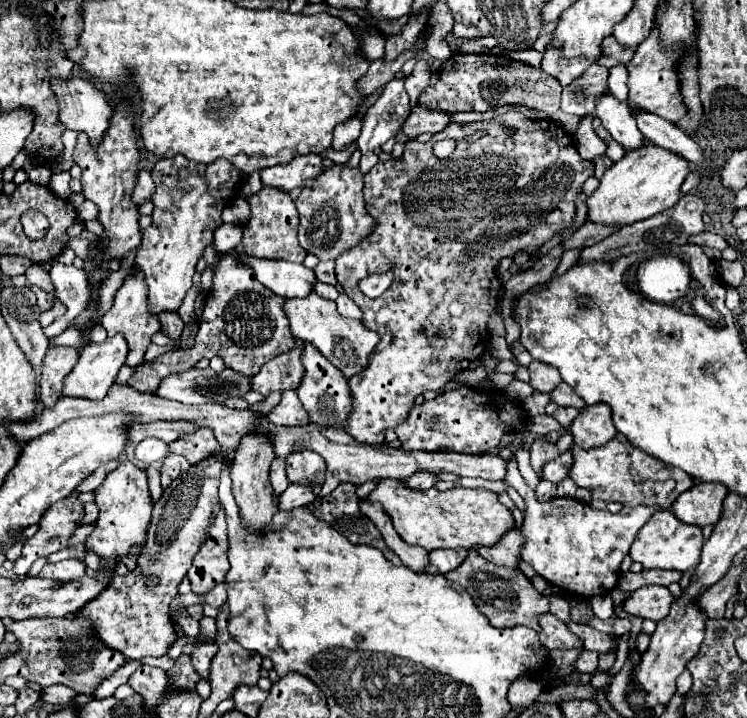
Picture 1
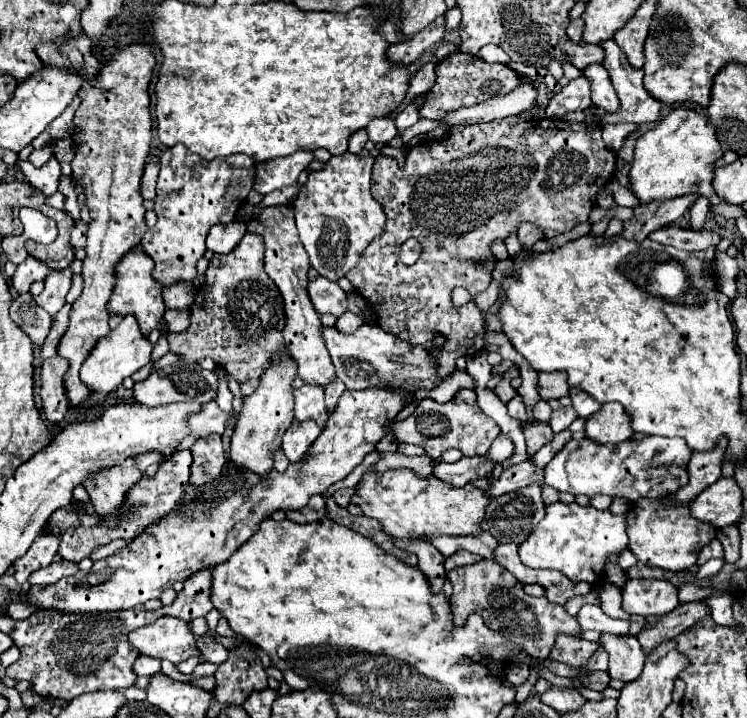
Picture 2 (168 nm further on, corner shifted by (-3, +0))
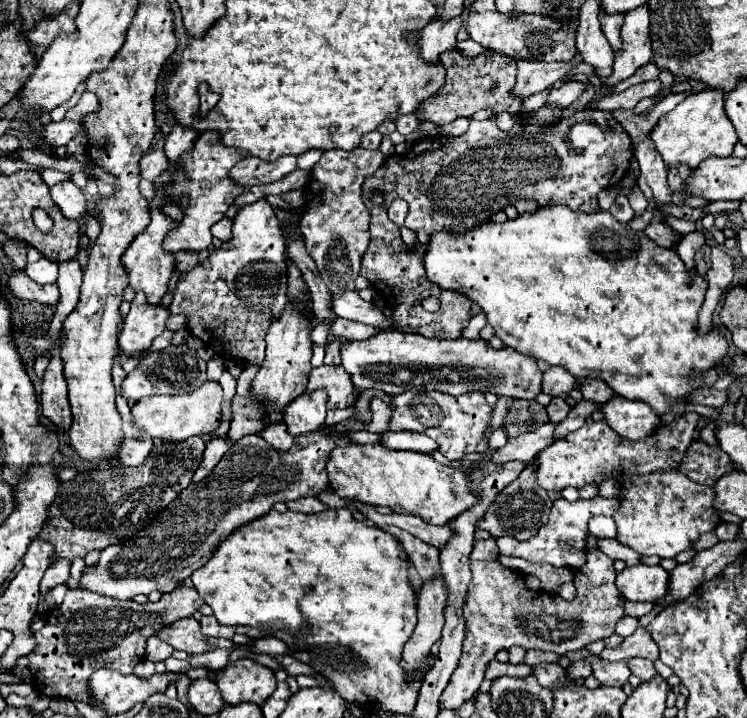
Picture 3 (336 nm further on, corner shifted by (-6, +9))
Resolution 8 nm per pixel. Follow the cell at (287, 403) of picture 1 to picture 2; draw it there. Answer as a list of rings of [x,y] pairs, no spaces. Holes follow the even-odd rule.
[[[303,384],[295,390],[295,418],[299,422],[313,418],[319,426],[327,422],[329,410],[325,406],[325,390],[319,384]]]

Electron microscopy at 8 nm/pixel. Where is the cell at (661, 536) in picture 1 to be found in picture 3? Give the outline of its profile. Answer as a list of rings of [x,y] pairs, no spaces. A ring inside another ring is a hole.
[[[668,469],[644,477],[628,479],[620,489],[620,509],[612,515],[618,525],[618,541],[640,555],[676,557],[692,547],[702,533],[720,525],[720,515],[712,507],[714,489],[694,483],[684,473]]]

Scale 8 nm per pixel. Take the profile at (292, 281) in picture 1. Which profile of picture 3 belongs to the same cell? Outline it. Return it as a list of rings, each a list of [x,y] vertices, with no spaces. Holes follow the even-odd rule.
[[[344,291],[344,293],[332,295],[330,305],[338,317],[360,321],[360,323],[366,323],[372,327],[392,329],[392,323],[382,317],[382,313],[374,307],[374,303],[360,299],[360,295],[356,291]]]

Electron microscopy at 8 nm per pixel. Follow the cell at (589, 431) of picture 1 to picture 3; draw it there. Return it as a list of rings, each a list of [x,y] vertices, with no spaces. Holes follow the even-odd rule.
[[[612,397],[600,407],[604,421],[624,439],[636,441],[648,437],[656,427],[660,427],[660,417],[654,415],[648,405],[640,401],[628,401],[624,397]]]

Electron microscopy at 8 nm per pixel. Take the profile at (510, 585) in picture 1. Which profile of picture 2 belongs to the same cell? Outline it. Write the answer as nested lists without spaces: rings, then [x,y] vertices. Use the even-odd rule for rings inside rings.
[[[481,560],[471,566],[453,568],[449,572],[449,582],[453,584],[451,612],[455,626],[463,626],[469,614],[481,614],[491,630],[503,634],[509,642],[517,644],[523,652],[539,660],[549,658],[559,634],[581,638],[579,622],[573,620],[563,606],[551,604],[545,596],[527,596],[523,592],[523,584],[517,582],[517,578],[511,582],[511,574],[501,570],[501,566],[497,566],[493,560]]]

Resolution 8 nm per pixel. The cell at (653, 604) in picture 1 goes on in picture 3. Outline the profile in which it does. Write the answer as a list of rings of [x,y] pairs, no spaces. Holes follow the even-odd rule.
[[[660,565],[626,567],[616,577],[616,587],[628,601],[658,603],[668,595],[670,573]]]

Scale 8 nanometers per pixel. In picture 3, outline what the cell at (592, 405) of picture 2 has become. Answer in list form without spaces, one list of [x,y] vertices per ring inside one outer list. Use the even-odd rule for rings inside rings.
[[[584,379],[584,381],[580,381],[578,389],[580,389],[584,399],[594,401],[596,405],[606,403],[614,395],[612,389],[608,389],[608,385],[604,381],[598,381],[598,379]]]

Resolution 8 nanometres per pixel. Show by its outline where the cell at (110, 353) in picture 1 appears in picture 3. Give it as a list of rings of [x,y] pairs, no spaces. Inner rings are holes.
[[[136,293],[130,313],[124,319],[124,329],[118,337],[120,355],[132,357],[134,353],[144,353],[150,349],[152,341],[166,329],[166,319],[170,311],[162,305],[148,305],[144,293]]]

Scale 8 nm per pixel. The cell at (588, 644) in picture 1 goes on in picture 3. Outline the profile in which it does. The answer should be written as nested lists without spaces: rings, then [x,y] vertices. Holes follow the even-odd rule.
[[[630,657],[630,659],[626,659],[626,665],[642,681],[650,681],[656,675],[652,661],[646,661],[646,659],[640,659],[640,657]]]

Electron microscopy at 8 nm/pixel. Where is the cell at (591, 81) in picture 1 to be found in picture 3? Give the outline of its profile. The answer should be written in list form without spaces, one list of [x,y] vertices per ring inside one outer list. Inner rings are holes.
[[[568,81],[568,83],[562,83],[562,87],[550,91],[546,103],[552,105],[552,107],[566,107],[566,105],[574,103],[586,89],[588,89],[588,85],[582,83],[582,81]]]

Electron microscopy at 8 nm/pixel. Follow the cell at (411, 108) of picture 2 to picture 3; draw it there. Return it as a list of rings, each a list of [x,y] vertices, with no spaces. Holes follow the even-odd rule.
[[[408,113],[408,115],[402,115],[396,119],[396,127],[402,135],[410,135],[416,129],[416,125],[418,125],[418,119],[414,113]]]

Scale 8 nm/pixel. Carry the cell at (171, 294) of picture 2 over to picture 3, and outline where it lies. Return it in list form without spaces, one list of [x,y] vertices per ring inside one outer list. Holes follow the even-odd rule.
[[[176,253],[174,261],[176,261],[174,273],[180,277],[184,271],[190,271],[198,263],[198,255],[194,255],[194,253]]]

